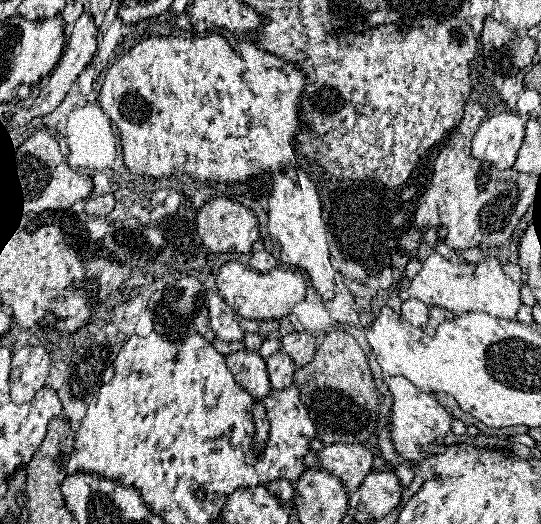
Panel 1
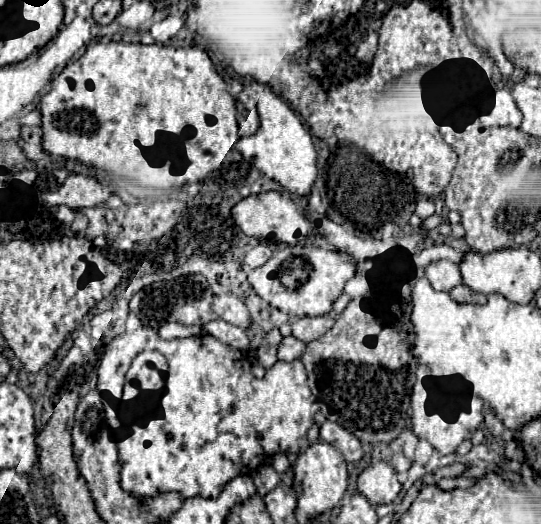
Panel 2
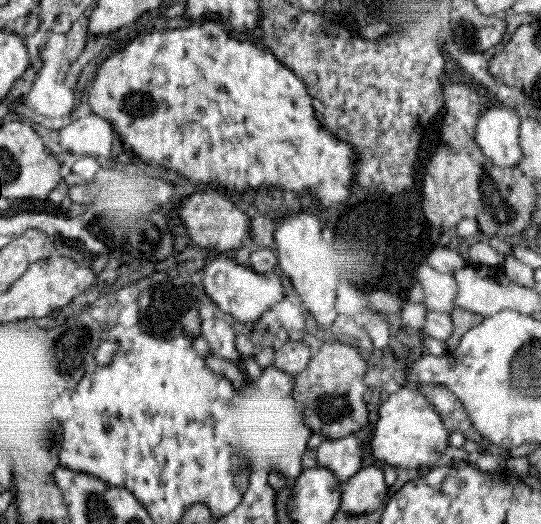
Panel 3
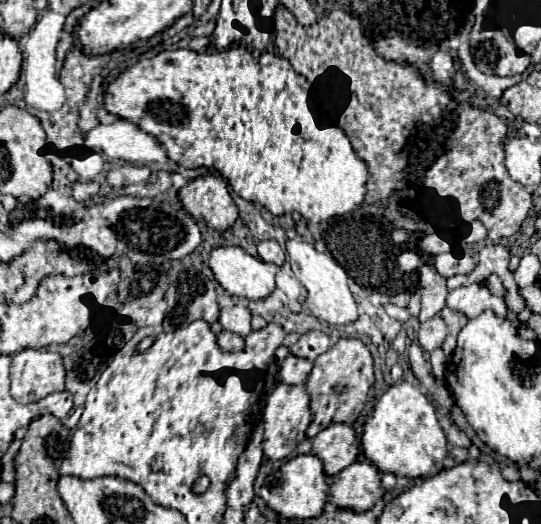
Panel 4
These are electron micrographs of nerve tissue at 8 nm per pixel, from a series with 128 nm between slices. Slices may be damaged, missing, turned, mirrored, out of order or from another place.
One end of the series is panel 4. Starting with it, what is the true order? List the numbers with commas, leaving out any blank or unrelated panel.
4, 3, 1, 2

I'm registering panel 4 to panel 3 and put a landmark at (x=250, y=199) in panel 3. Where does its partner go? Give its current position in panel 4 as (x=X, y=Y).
(x=247, y=195)

